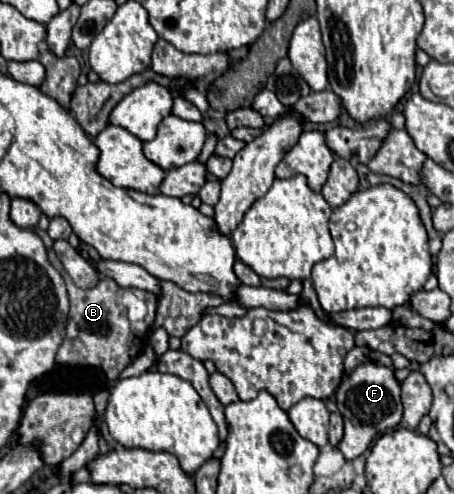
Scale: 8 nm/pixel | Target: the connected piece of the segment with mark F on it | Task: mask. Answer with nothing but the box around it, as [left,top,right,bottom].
[336,362,402,460]

